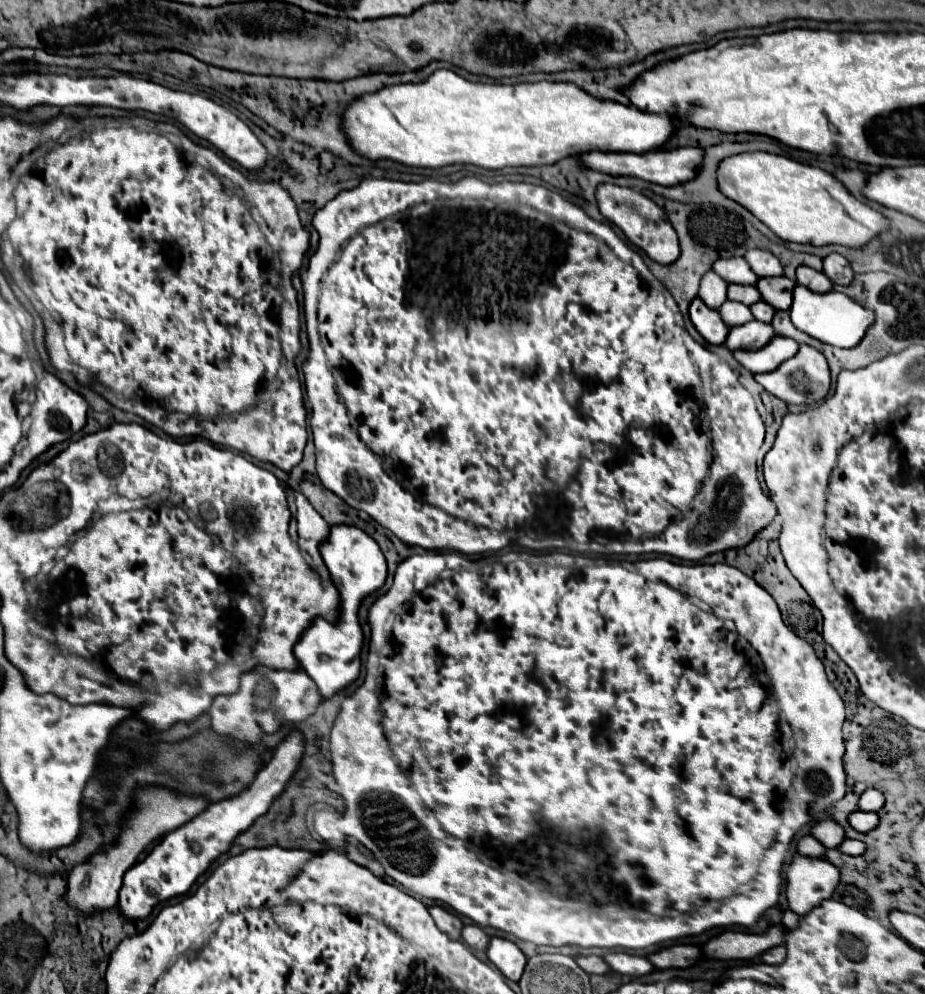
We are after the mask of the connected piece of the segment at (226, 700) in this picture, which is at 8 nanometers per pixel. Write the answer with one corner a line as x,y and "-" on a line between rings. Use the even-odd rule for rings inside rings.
257,665
247,673
241,673
239,689
231,695
217,695
209,707
213,715
213,729
225,735
233,735
239,743
259,745
259,735
263,731
275,733
283,723
301,723
319,707
321,697
317,685
301,669
269,669

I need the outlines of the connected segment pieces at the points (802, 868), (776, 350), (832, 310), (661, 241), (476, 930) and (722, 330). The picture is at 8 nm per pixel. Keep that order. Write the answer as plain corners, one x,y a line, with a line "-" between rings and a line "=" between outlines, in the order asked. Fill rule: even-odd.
797,853
787,869
787,901
791,911
805,915
821,901
831,899
839,879
839,869
825,857
811,859
=
777,335
775,341
765,345
765,349
757,351
733,351
733,357
751,373
769,373
777,369
783,361
791,359
799,349
799,343
=
797,285
797,289
793,291
793,305
791,305
789,313
791,313
793,325
799,331
803,331
803,333
811,335
813,339
819,339
827,345
843,347
843,349
855,347
863,339
863,335
867,333
867,329
873,325
873,319
875,319
871,309
859,305
845,293
837,293
837,291
813,293
801,285
=
603,183
597,189
597,205
599,205
601,215
607,221
611,221
613,225
617,225
627,235
627,239
635,247
643,249
653,261
657,261
661,265
671,265
673,261
677,261
677,257
681,253
679,251
677,233
671,227
671,223
667,221
665,213
651,199
647,199
645,195
641,195
635,189
617,187
617,185
611,185
611,183
=
465,925
463,927
463,941
475,951
487,951
487,947
489,947
487,933
477,925
=
699,297
693,299
691,307
689,307
689,315
691,321
695,325
695,329
703,335
703,339
711,345
723,345
729,333
729,327
725,325
725,321
721,319
719,311
709,309

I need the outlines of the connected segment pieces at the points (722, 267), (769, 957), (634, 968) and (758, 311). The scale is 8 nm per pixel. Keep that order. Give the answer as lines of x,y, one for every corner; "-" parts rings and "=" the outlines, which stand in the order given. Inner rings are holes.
729,257
729,259
717,259
713,263
713,271
723,277
727,283
741,283
741,285
755,285
757,275
751,271
747,261
743,257
=
781,945
781,947
775,947
775,949
765,951
765,953
761,955
761,961
763,961
763,963
769,963
769,965
777,965
777,963
783,963
785,955
787,955
787,949
=
617,951
617,953
609,953
603,957
609,967
617,973
623,973
623,975
647,975
651,973
655,967
651,965
651,961
647,957
641,957
641,955
629,955
625,951
=
757,301
757,303
753,303
751,313
755,315
755,319
757,319
757,321
771,323
771,319
773,319
773,315
775,315
775,309
773,309
771,305
767,305
765,301

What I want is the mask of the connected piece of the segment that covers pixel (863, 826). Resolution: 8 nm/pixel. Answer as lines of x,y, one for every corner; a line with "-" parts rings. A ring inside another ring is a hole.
855,811
855,813
849,815
849,823
853,825
853,829
857,829
861,833
867,833
867,831
877,827
879,815
877,813
867,813
867,811

